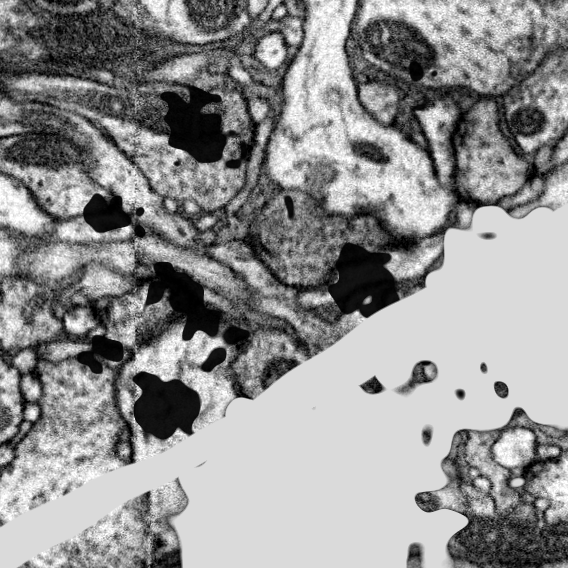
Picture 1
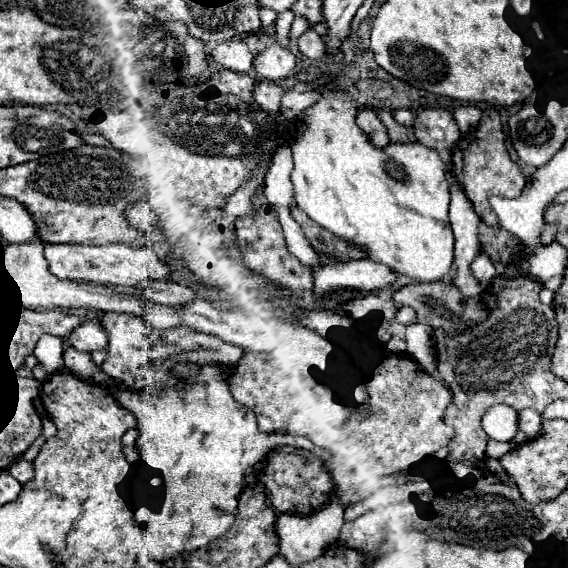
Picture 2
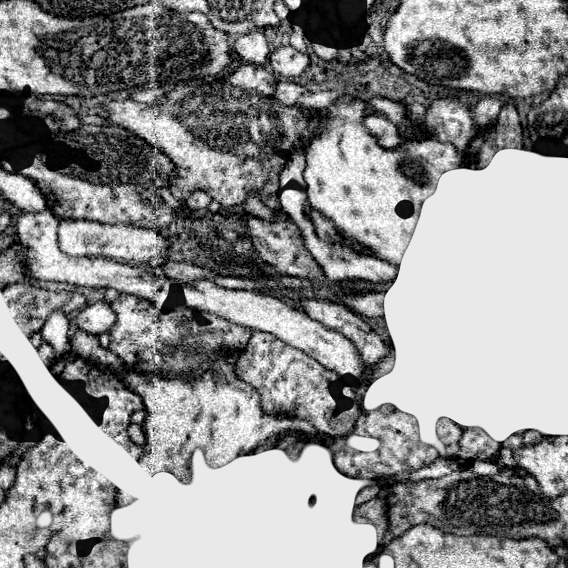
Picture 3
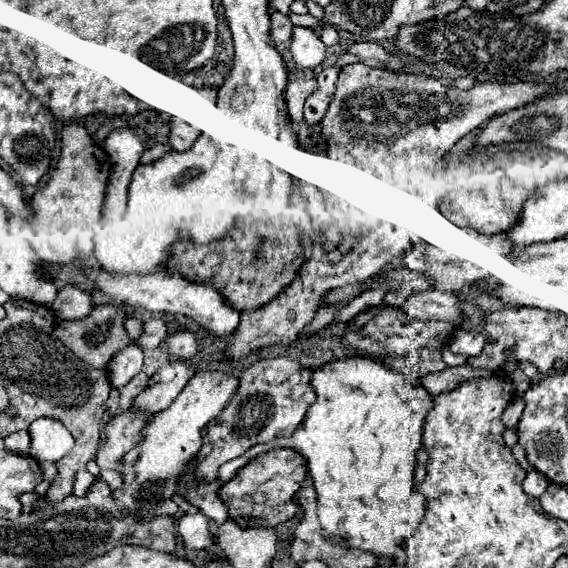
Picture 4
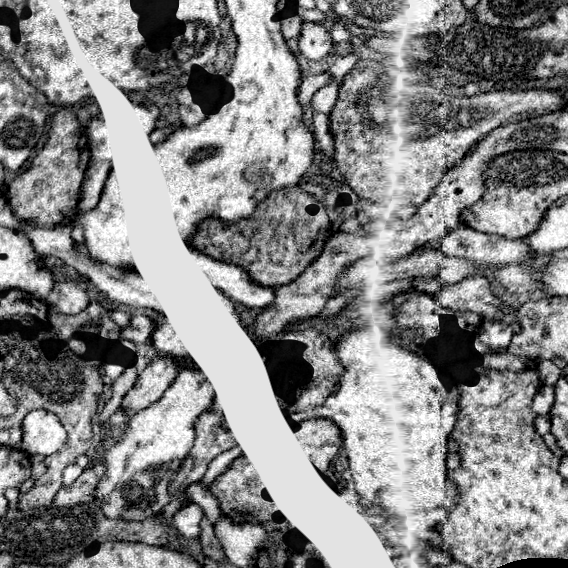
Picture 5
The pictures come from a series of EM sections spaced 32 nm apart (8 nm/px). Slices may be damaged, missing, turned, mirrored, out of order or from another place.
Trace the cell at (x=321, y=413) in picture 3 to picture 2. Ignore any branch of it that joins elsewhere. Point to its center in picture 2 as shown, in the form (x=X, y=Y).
(x=287, y=400)

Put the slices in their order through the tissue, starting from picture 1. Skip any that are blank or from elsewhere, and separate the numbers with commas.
1, 5, 4, 2, 3

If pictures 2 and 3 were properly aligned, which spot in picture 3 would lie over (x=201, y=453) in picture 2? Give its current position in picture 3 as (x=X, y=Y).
(x=205, y=438)

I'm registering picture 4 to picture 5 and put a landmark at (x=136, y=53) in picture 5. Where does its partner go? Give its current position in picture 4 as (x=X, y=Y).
(x=143, y=51)

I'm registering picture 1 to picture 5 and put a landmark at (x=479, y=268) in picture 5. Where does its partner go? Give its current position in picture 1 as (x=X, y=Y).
(x=95, y=251)

